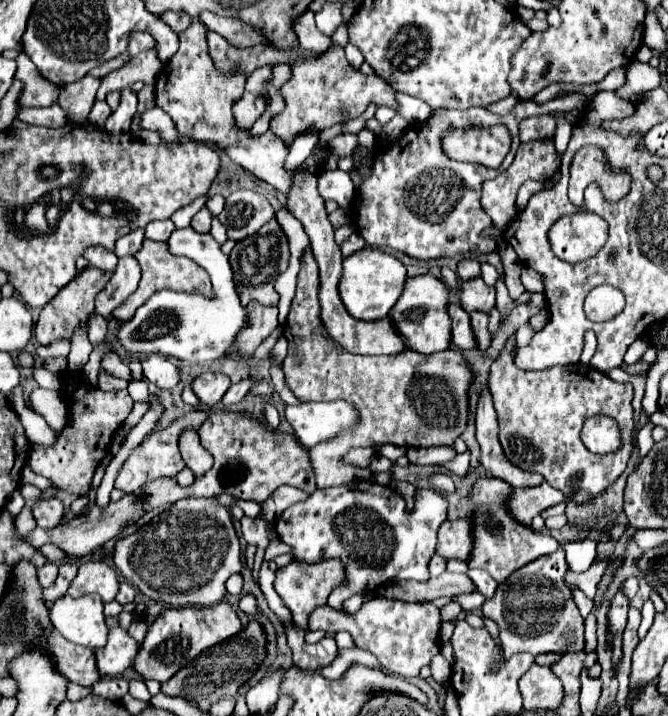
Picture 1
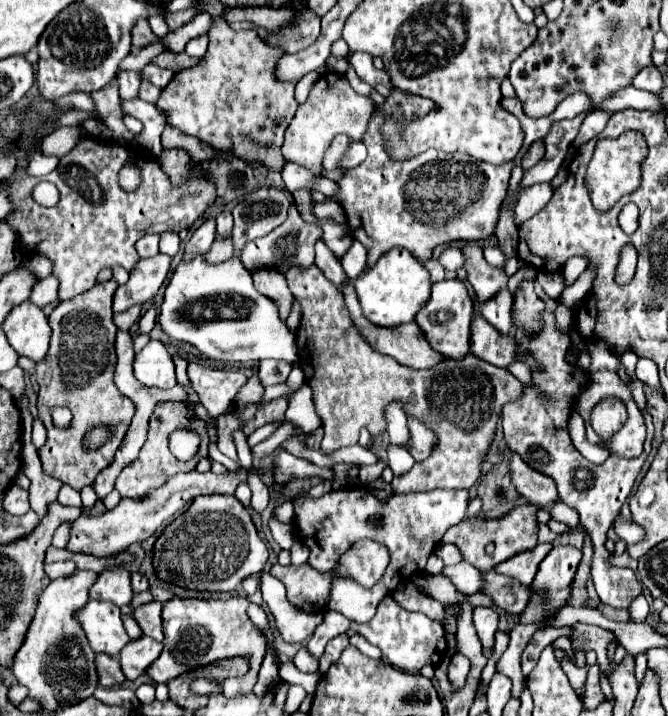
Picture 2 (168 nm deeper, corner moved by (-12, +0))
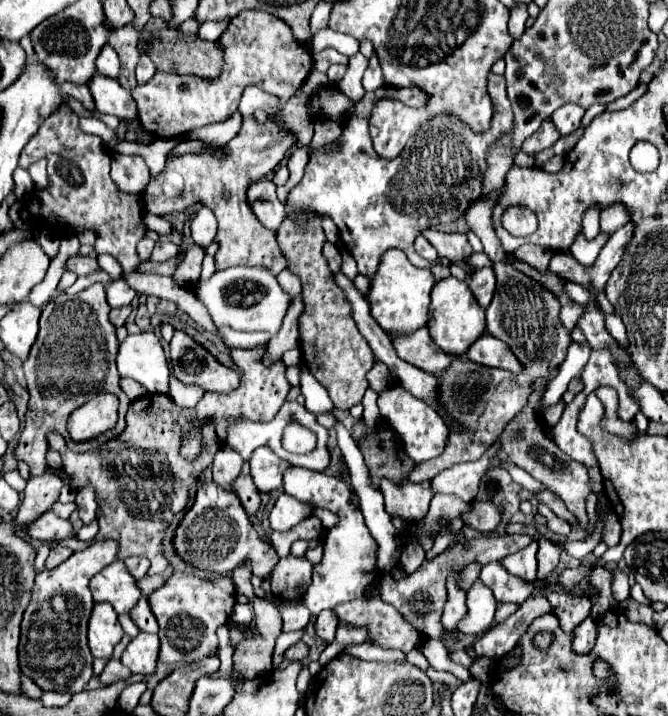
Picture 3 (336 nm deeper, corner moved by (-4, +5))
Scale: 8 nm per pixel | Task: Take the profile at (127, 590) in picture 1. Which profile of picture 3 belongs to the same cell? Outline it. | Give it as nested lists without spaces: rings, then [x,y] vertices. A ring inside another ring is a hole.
[[[132,556],[132,558],[126,558],[124,564],[126,564],[128,572],[130,572],[134,578],[144,578],[144,576],[146,576],[146,570],[148,570],[148,560],[146,560],[146,558]]]

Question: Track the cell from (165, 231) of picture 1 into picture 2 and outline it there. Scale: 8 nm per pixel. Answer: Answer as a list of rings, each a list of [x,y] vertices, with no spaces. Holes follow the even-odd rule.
[[[162,233],[160,235],[160,253],[174,257],[180,251],[180,239],[176,233]]]

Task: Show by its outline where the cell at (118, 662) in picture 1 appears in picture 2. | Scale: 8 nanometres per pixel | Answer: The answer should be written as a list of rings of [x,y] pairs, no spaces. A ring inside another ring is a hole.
[[[140,637],[136,641],[130,641],[122,651],[120,651],[120,665],[126,675],[126,679],[136,679],[140,677],[154,659],[158,659],[162,651],[162,643],[154,641],[152,637]]]

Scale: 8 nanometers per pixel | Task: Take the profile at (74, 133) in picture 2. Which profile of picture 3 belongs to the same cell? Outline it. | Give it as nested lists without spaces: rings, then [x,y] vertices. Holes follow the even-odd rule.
[[[45,158],[32,164],[28,171],[37,188],[46,188],[48,186],[47,160]]]

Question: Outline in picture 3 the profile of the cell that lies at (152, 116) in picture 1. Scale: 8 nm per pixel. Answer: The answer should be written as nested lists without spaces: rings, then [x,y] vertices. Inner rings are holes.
[[[96,72],[90,80],[90,90],[96,102],[96,110],[100,114],[122,116],[128,120],[136,120],[136,100],[132,100],[132,92],[126,90],[118,80],[106,78]]]

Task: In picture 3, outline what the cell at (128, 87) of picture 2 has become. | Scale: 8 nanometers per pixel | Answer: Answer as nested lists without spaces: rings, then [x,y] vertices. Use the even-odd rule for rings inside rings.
[[[104,46],[100,56],[96,58],[96,66],[100,72],[104,72],[104,76],[112,76],[112,78],[118,78],[118,72],[120,72],[120,60],[118,60],[118,54],[114,52],[112,46]]]

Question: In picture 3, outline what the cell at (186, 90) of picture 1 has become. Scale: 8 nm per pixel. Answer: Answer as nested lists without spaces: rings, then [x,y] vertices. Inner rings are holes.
[[[240,12],[230,20],[218,42],[224,54],[222,74],[218,78],[208,80],[200,76],[156,72],[146,84],[132,90],[138,104],[140,124],[146,132],[156,134],[158,138],[174,138],[200,126],[224,122],[236,112],[238,100],[246,86],[256,86],[268,94],[288,100],[312,68],[312,56],[304,44],[294,40],[286,22],[268,12]]]

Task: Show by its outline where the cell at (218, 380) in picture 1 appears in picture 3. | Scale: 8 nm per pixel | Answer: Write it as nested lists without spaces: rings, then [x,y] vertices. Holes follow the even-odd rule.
[[[176,330],[170,340],[172,374],[184,384],[196,384],[206,392],[232,392],[240,384],[240,374],[220,364],[198,342]]]

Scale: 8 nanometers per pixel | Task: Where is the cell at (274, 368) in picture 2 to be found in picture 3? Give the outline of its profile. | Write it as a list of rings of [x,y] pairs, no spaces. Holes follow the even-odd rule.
[[[298,296],[292,306],[288,308],[286,316],[284,316],[284,324],[280,328],[280,332],[268,342],[266,352],[264,352],[264,364],[270,366],[278,360],[282,360],[282,354],[290,348],[298,348],[300,336],[298,336],[298,316],[302,312],[302,298]]]

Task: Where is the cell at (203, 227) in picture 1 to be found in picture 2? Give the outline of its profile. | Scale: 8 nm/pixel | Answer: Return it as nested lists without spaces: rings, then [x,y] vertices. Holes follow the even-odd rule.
[[[206,219],[192,235],[190,239],[184,243],[184,255],[182,259],[184,261],[190,261],[194,259],[196,255],[206,255],[212,241],[216,237],[216,221],[214,219]]]

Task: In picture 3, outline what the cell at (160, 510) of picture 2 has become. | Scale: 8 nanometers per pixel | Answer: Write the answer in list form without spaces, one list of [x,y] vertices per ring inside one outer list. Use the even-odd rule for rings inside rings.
[[[48,510],[46,514],[42,514],[36,522],[32,522],[26,528],[28,536],[40,542],[54,542],[54,540],[64,540],[74,536],[74,528],[70,520],[58,518],[52,510]]]

